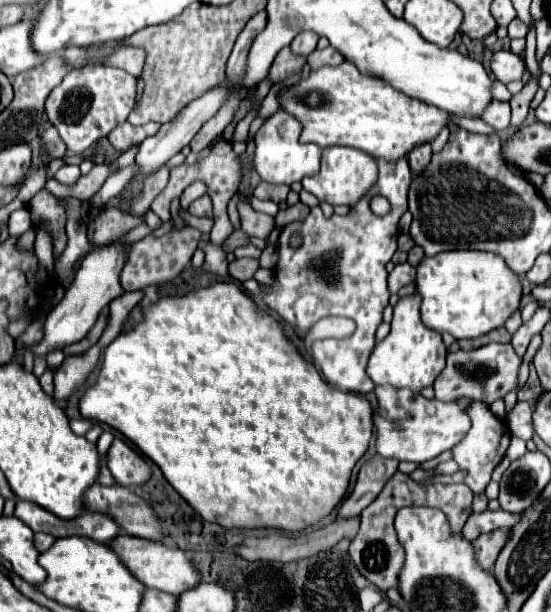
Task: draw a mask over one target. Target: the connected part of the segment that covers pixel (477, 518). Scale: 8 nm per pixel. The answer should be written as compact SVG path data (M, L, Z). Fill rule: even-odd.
M502 509L498 511L482 511L482 513L474 513L470 515L470 519L466 521L464 529L462 529L462 537L468 541L474 541L476 537L480 537L482 533L494 531L502 527L513 527L521 520L520 514L511 514Z

